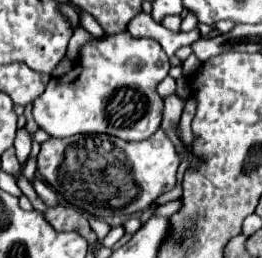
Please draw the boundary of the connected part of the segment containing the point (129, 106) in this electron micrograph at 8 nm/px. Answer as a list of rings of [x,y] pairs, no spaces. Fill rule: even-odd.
[[[127,31],[111,35],[103,41],[91,41],[83,45],[79,61],[73,69],[61,77],[53,77],[43,95],[33,103],[33,117],[45,133],[51,137],[71,137],[79,133],[107,133],[127,141],[141,141],[155,133],[159,117],[163,115],[163,99],[157,93],[157,83],[161,83],[169,73],[169,57],[163,47],[153,39],[135,39]]]

